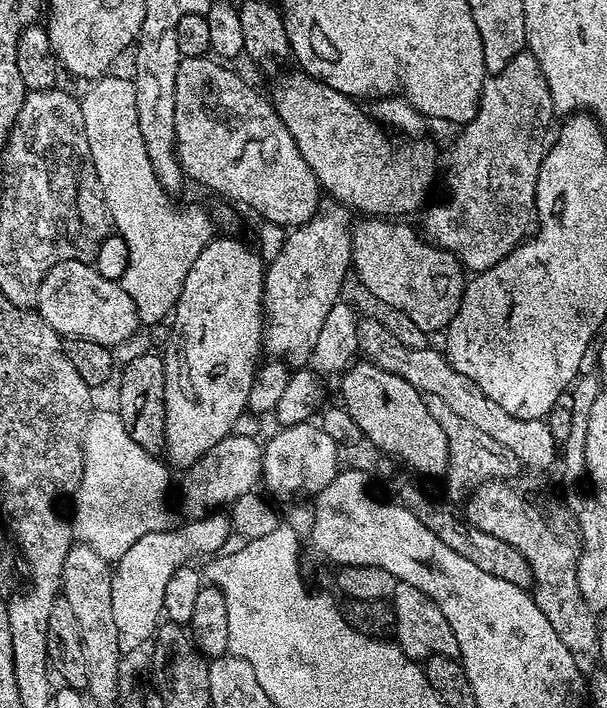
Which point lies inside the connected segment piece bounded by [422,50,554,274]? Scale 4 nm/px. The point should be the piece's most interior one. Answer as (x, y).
(493, 166)

